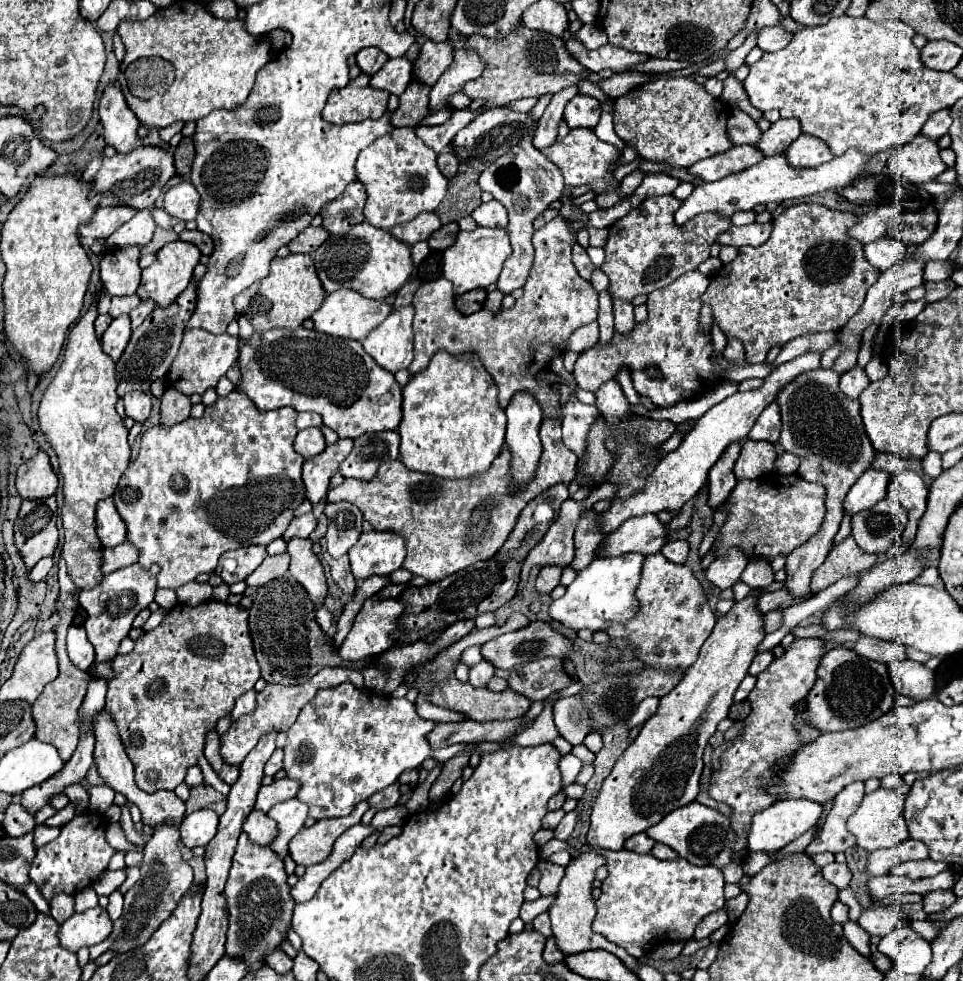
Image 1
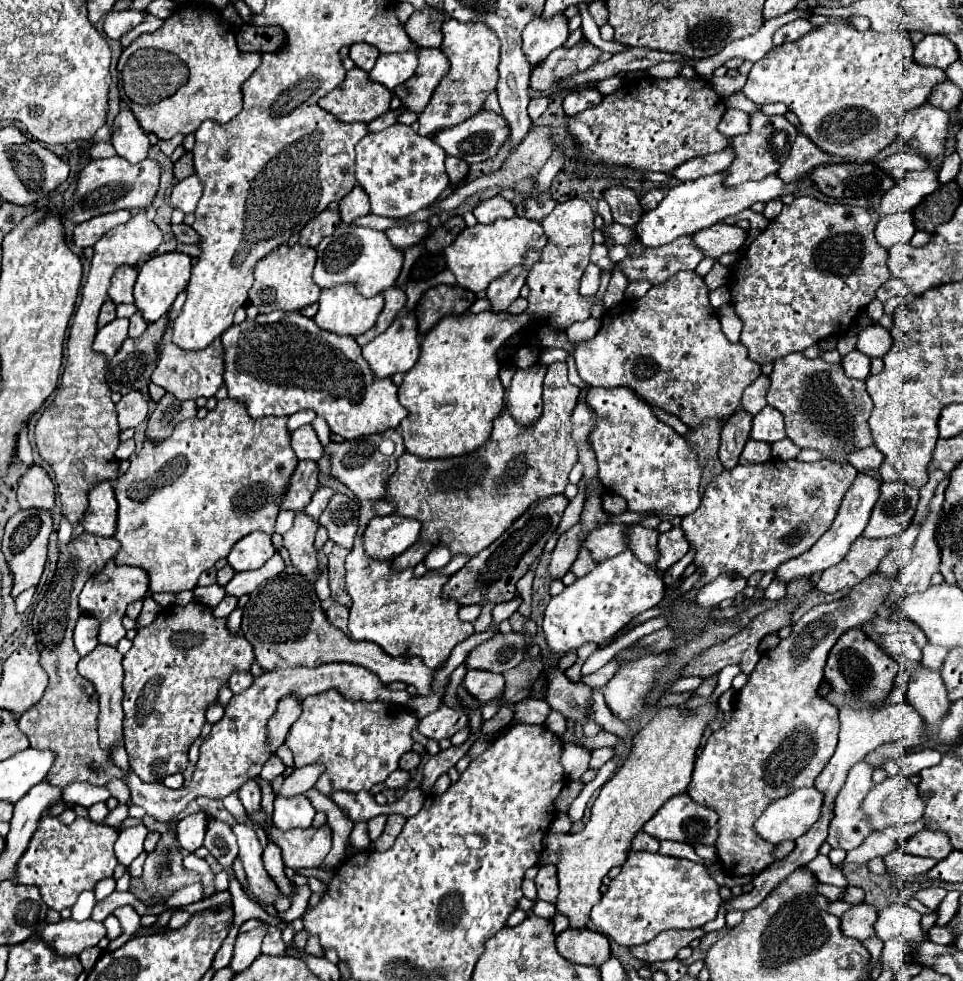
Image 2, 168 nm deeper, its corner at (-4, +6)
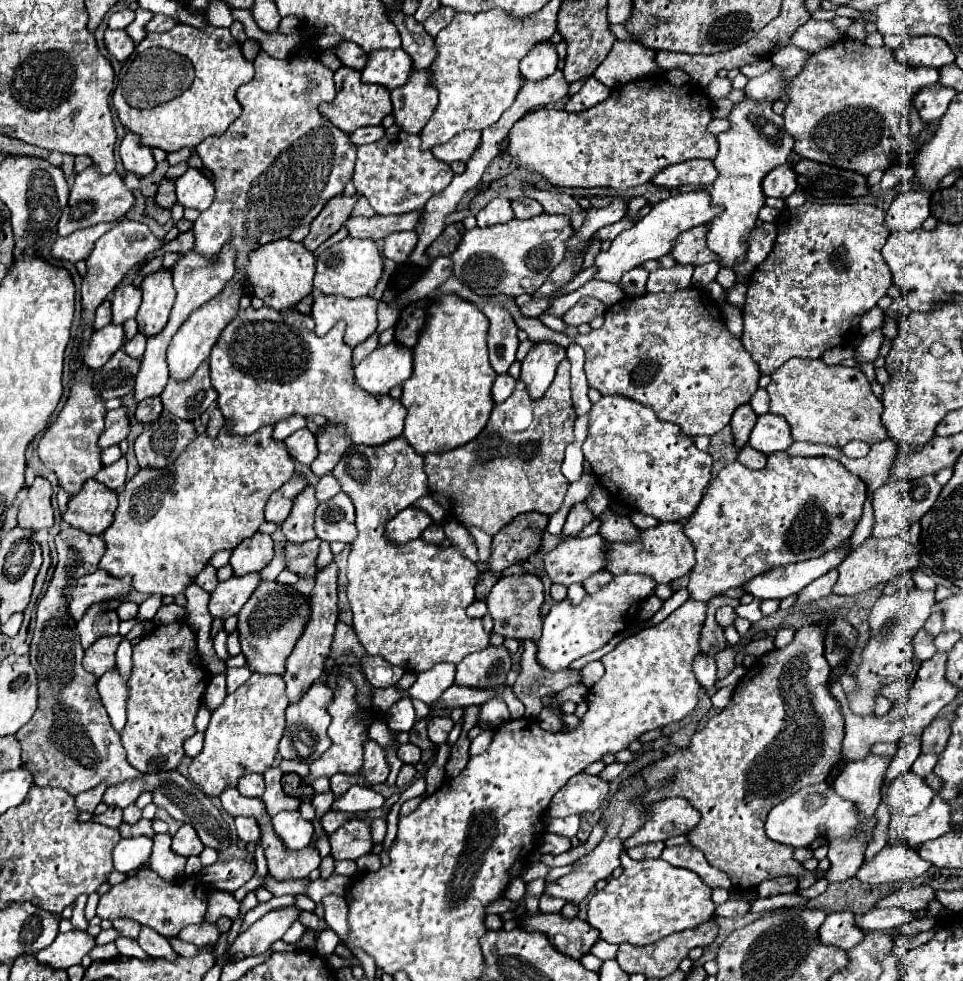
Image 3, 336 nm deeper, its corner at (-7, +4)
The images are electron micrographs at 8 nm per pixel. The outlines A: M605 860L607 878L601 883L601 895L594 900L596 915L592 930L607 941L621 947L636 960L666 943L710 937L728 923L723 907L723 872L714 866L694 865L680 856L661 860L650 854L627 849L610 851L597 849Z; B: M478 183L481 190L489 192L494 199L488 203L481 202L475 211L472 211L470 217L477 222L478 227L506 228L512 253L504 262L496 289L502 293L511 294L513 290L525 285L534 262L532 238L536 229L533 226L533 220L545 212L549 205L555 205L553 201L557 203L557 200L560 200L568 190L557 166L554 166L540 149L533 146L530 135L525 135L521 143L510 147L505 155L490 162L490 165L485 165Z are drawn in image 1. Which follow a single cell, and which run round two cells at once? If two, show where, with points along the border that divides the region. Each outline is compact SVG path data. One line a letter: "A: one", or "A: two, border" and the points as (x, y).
A: two, border (723, 908), (707, 914), (696, 925), (693, 936)
B: two, border (494, 199), (498, 200), (505, 208), (507, 213), (506, 227)

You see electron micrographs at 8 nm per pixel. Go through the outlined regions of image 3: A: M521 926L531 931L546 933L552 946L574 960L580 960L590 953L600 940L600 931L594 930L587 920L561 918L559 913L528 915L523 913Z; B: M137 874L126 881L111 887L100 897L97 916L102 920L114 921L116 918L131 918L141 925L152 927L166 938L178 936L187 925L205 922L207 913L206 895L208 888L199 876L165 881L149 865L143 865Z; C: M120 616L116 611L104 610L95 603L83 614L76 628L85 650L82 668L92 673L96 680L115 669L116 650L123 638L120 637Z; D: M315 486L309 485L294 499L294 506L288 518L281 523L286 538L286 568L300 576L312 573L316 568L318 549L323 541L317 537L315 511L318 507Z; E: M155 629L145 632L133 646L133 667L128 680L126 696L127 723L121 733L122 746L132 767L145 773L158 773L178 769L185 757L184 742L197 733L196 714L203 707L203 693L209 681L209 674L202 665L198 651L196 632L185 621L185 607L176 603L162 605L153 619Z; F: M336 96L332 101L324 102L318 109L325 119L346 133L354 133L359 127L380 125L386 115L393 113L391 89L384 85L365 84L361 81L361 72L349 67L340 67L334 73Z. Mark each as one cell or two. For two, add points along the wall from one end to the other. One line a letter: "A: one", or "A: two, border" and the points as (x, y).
A: one
B: one
C: two, border (119, 634), (101, 636), (85, 650)
D: two, border (316, 537), (298, 545), (287, 543)
E: two, border (184, 619), (180, 618), (167, 624), (155, 626)
F: one

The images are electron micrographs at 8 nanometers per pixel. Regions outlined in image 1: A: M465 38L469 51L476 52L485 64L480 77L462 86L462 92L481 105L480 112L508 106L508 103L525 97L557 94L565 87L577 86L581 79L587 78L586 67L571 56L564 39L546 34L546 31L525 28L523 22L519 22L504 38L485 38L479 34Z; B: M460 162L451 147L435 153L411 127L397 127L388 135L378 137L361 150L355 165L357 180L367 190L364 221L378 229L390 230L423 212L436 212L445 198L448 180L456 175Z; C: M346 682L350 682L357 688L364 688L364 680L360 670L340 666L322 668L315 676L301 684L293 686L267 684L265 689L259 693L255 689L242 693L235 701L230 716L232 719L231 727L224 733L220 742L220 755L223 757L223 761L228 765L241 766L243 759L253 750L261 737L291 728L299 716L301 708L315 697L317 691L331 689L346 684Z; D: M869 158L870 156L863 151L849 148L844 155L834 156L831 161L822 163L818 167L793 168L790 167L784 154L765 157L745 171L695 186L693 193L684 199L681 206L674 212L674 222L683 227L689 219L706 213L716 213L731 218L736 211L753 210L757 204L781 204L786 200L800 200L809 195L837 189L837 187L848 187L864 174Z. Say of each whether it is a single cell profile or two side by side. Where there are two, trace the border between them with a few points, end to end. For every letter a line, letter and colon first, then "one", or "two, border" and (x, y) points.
A: one
B: two, border (438, 153), (435, 161), (440, 172), (447, 180)
C: two, border (258, 693), (256, 695), (256, 706), (253, 710), (232, 720)
D: one

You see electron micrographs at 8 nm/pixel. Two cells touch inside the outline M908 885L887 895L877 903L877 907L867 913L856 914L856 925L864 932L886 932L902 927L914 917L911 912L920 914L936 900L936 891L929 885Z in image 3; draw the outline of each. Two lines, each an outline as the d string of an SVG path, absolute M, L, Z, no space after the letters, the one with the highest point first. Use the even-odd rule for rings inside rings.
M908 885L896 890L896 892L887 895L884 899L877 903L879 908L902 908L920 914L927 907L931 906L931 902L936 900L936 891L929 885L912 885L914 889L907 889Z
M875 907L867 913L856 914L856 925L864 932L886 932L890 929L902 927L914 917L911 911L902 908Z

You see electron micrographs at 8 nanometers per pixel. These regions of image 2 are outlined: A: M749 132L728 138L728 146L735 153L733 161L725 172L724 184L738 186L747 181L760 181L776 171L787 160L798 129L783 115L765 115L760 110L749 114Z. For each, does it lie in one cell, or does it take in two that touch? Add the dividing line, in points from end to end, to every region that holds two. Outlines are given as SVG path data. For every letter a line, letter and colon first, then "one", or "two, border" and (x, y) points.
A: one

